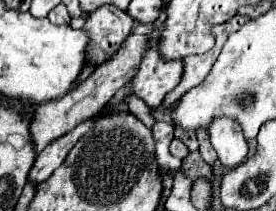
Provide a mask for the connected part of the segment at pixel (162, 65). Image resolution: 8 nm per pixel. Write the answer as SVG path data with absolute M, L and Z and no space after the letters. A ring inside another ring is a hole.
M149 49L133 79L133 93L151 109L159 107L163 97L179 85L183 77L183 59L163 59L159 49Z

